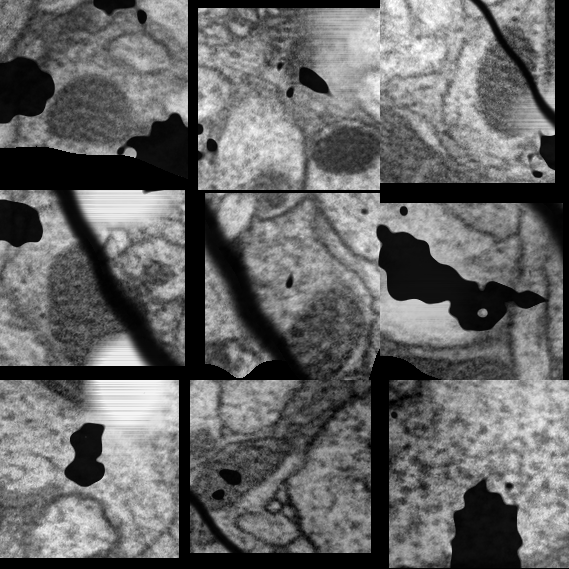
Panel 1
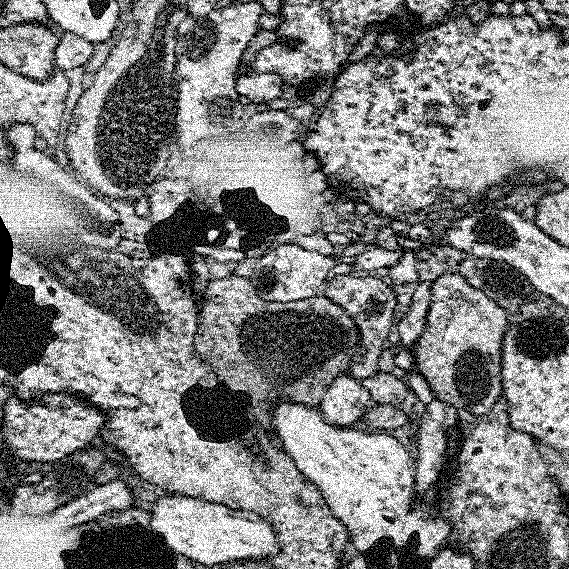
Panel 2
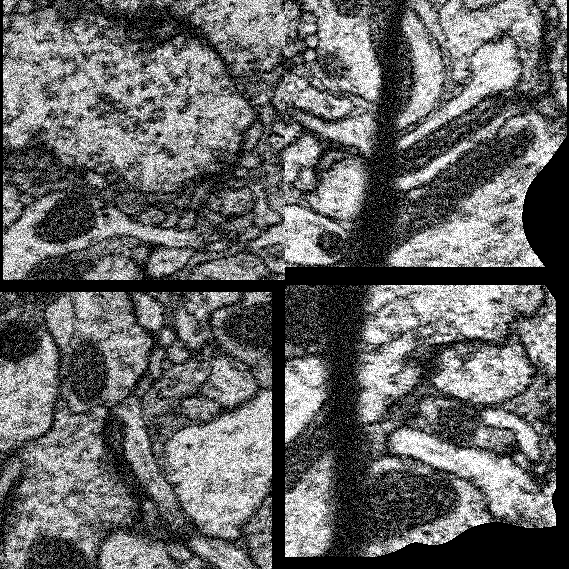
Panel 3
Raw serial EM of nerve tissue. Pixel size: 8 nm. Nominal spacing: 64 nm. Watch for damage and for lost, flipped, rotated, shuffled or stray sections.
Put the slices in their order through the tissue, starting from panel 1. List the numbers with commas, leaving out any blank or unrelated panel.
1, 2, 3

